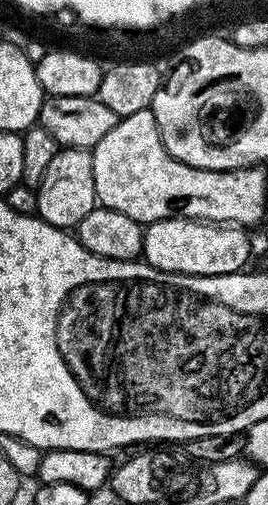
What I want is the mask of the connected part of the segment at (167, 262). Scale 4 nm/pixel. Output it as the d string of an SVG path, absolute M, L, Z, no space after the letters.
M171 216L145 228L141 247L144 263L161 272L178 272L188 276L226 276L242 271L249 260L249 236L244 227L222 226L204 220L187 220Z

